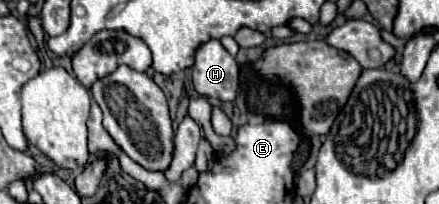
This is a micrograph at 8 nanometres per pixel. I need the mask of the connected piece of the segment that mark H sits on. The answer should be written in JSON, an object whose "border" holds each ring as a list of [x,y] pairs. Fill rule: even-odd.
{"border":[[[218,39],[202,43],[192,67],[194,89],[210,99],[232,101],[238,91],[238,63]]]}

